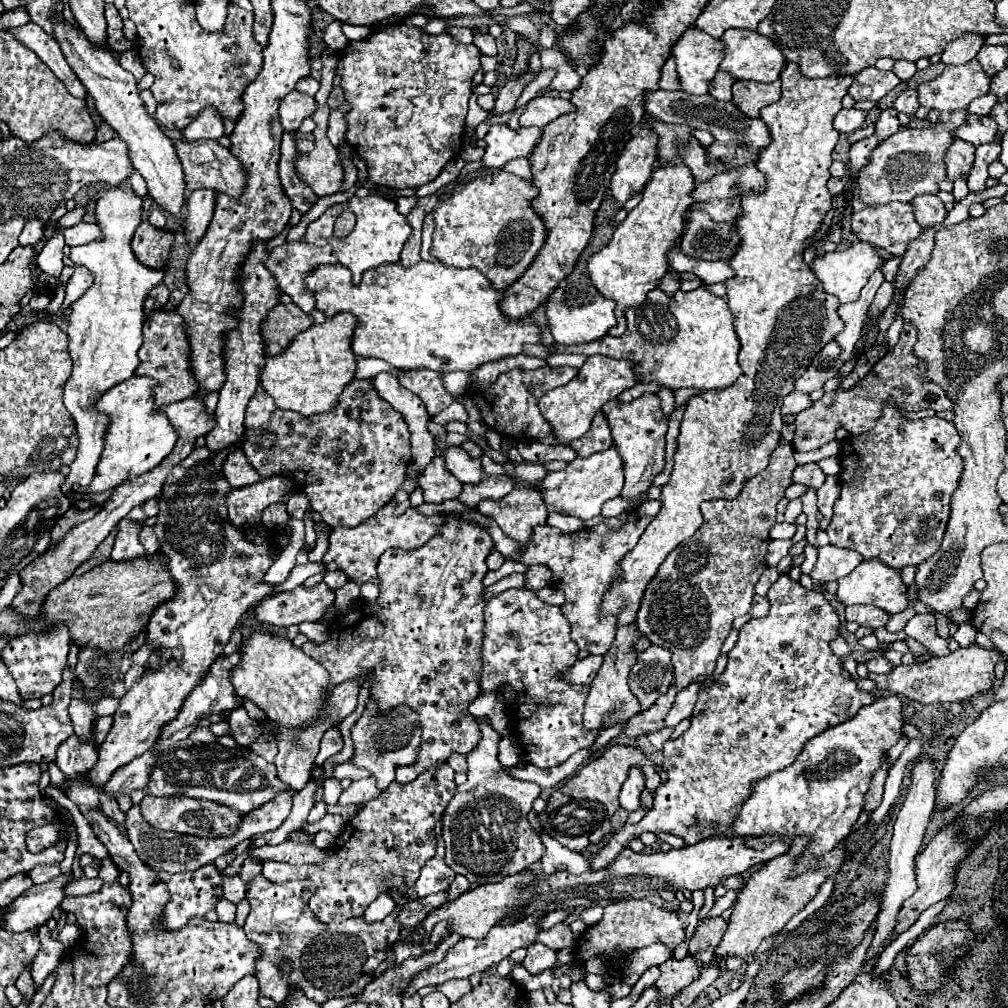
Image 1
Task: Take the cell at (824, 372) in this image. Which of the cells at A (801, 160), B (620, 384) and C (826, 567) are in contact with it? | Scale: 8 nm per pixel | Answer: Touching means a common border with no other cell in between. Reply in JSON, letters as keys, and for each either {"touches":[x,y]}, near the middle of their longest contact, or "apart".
{"A":{"touches":[810,363]},"B":"apart","C":"apart"}

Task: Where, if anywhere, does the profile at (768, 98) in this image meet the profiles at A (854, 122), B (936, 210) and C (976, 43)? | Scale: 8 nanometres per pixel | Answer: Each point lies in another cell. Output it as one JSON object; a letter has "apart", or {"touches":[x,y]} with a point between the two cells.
{"A":"apart","B":"apart","C":"apart"}

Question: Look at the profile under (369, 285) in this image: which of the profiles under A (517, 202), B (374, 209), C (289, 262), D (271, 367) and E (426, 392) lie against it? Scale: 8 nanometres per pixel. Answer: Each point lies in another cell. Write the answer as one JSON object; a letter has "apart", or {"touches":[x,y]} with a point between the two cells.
{"A":{"touches":[491,281]},"B":{"touches":[365,271]},"C":{"touches":[310,274]},"D":{"touches":[354,330]},"E":{"touches":[424,367]}}

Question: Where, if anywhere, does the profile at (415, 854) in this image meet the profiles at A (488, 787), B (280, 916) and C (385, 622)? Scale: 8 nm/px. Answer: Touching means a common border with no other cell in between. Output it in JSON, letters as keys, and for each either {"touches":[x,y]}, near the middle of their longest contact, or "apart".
{"A":{"touches":[448,803]},"B":{"touches":[310,899]},"C":{"touches":[420,774]}}

